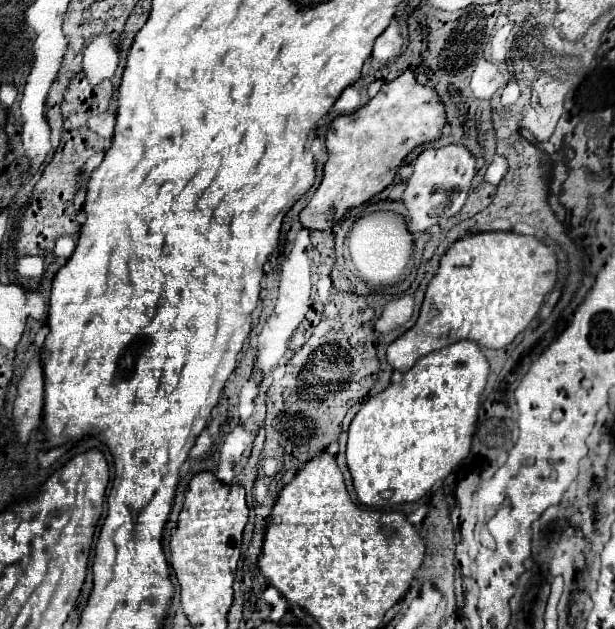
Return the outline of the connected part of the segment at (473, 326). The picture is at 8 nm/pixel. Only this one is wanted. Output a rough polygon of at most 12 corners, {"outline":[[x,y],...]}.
{"outline":[[513,231],[441,257],[417,323],[387,347],[405,373],[463,339],[509,345],[557,281]]}

